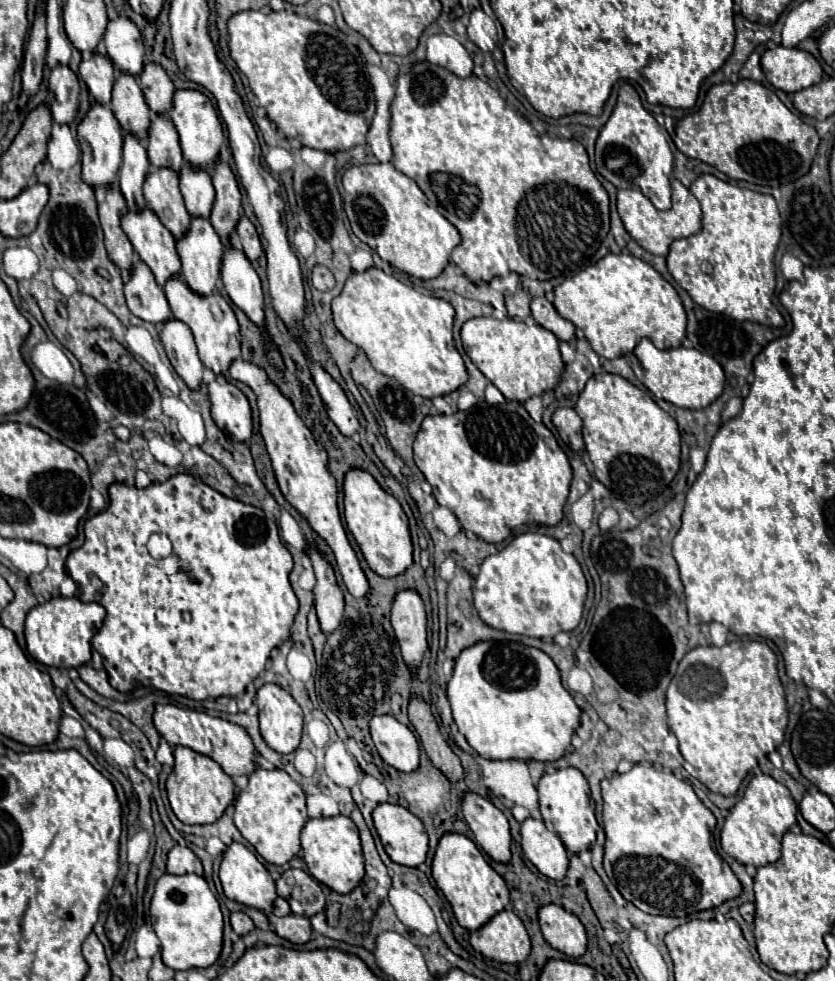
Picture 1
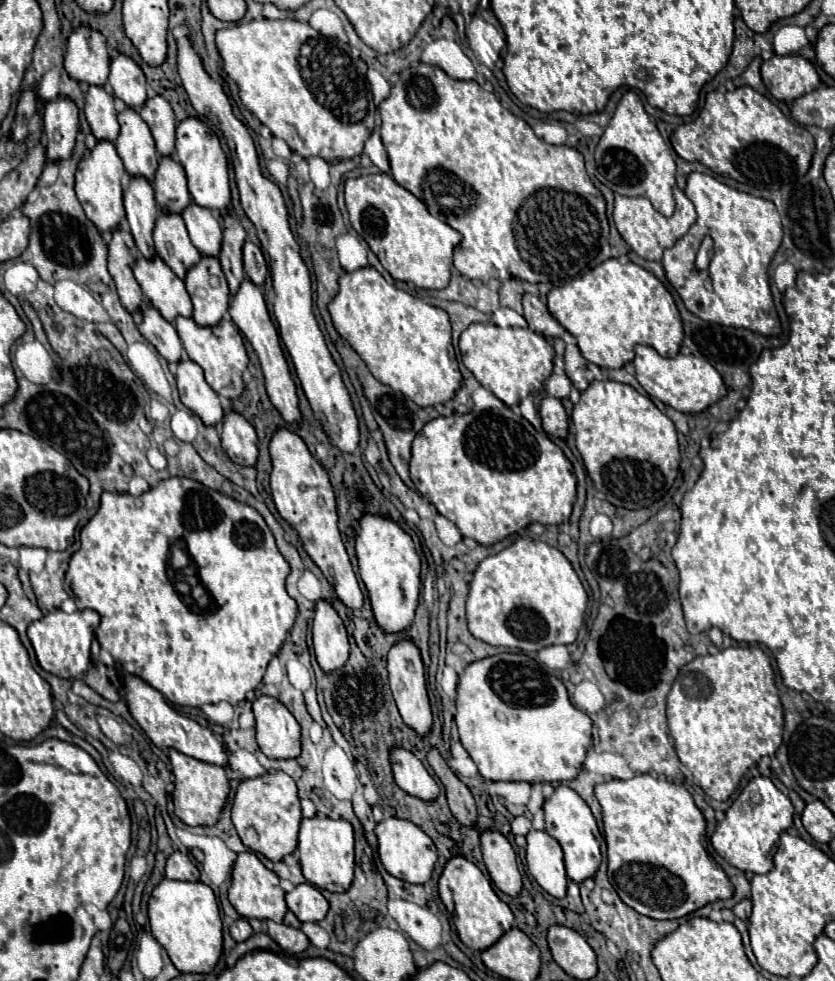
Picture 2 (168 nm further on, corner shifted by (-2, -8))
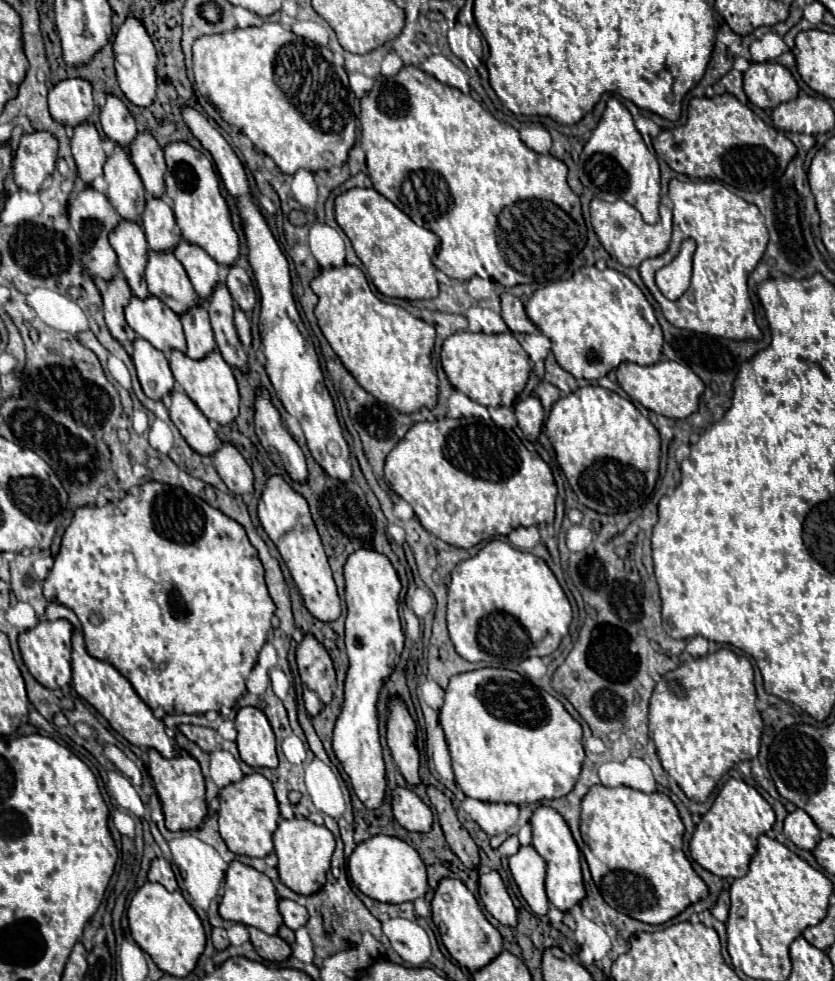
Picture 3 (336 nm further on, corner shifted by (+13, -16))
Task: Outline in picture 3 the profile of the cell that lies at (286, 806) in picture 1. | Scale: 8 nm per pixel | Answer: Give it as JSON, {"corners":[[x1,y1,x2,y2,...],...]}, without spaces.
{"corners":[[254,772,250,776,244,776,240,782,234,782,222,788,218,792,218,800,220,800,220,812,218,812,220,836,224,838,228,850,232,850,234,854,244,854,252,858,268,856,274,850,272,834,280,818,278,802,270,780]]}

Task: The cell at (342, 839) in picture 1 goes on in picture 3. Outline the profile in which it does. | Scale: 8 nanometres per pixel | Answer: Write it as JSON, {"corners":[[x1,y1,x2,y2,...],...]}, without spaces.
{"corners":[[282,818,274,832,274,852,278,856,280,882,298,894,314,894,326,882,330,858,334,852,334,836,326,826,316,826,308,818]]}

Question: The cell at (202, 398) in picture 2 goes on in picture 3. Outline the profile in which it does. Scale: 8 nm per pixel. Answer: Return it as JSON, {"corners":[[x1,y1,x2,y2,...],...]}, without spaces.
{"corners":[[174,390,170,402,170,418,180,430,182,438,188,442,188,446,200,456,212,456,220,448,220,440,208,424,208,418,184,392]]}

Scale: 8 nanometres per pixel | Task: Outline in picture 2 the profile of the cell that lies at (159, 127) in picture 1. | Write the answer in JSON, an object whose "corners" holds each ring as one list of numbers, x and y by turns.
{"corners":[[161,156,159,168,153,178,155,200,165,212,183,212,183,208,191,202,191,194,187,190,187,176,183,166,173,156]]}

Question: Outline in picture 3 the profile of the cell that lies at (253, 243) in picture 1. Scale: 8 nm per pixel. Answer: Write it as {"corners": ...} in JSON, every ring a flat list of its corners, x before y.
{"corners":[[238,264,230,268,228,278,226,278,226,288,230,290,234,302,238,304,238,308,242,312,252,312,256,306,256,292,254,292,254,284,250,280,250,276,246,274,244,268,240,268]]}

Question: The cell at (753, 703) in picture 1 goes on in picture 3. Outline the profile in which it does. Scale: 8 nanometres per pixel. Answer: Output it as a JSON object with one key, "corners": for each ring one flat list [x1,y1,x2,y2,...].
{"corners":[[722,648,714,654,694,658,668,672,654,688,650,698,650,732,660,756,662,768,676,780,682,792,694,802,706,802,718,780,742,760,754,760,760,750,762,718,756,708,754,672,746,656]]}

